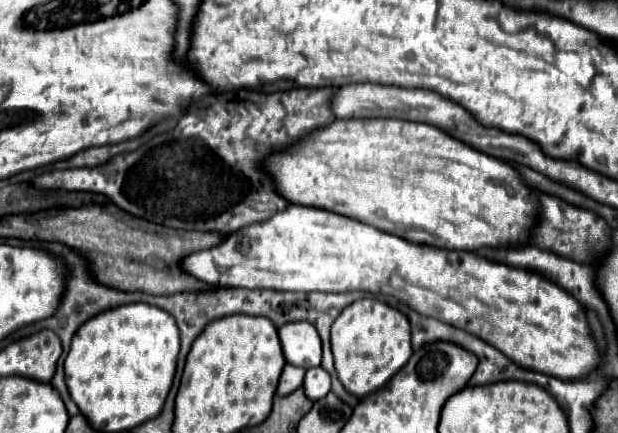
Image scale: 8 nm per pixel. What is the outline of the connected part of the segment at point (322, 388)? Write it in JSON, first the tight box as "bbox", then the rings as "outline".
{"bbox":[305,366,331,400],"outline":[[[319,366],[319,368],[309,368],[305,374],[305,394],[311,400],[319,400],[323,398],[329,390],[331,390],[331,378],[329,374]]]}

